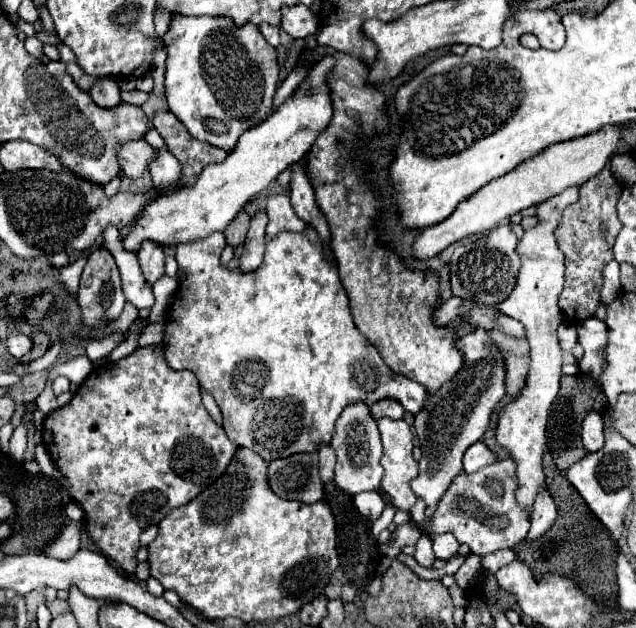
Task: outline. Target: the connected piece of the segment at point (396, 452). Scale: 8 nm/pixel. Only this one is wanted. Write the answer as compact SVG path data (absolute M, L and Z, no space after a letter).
M381 418L379 420L379 432L381 432L381 440L383 440L383 456L381 456L381 466L383 466L383 478L381 478L381 490L385 492L385 496L389 498L389 502L403 510L403 512L411 512L413 504L415 504L415 494L409 488L409 482L417 476L419 472L419 464L415 462L411 450L413 450L413 434L411 428L405 420L389 420L389 418Z

